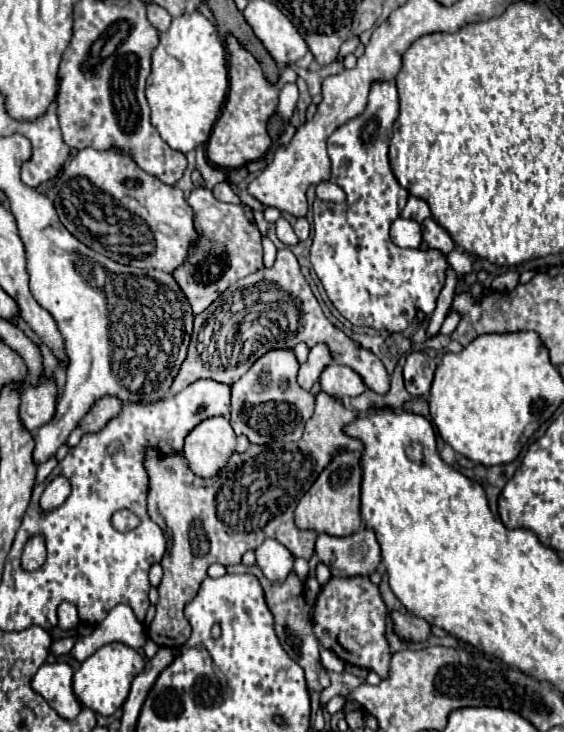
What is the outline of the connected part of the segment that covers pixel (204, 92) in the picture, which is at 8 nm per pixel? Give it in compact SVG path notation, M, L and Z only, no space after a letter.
M202 12L172 18L160 44L152 52L152 72L146 80L146 98L150 104L152 126L162 140L180 152L190 152L210 138L228 90L226 50L216 28Z

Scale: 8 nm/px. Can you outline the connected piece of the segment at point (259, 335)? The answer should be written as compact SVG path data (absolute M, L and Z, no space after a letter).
M280 250L276 254L276 262L272 268L262 268L262 270L238 280L232 288L228 288L222 296L218 296L210 304L210 308L206 308L202 314L198 314L194 318L194 332L192 332L192 340L188 346L188 356L186 356L178 376L172 382L170 392L176 394L200 378L212 378L212 380L218 380L224 384L234 384L268 350L272 350L272 348L294 348L298 342L306 342L310 348L318 342L328 344L334 362L350 366L354 372L358 372L370 390L374 390L376 394L386 394L390 390L390 376L388 376L384 364L380 362L380 358L374 356L370 350L360 348L356 342L352 342L342 330L338 330L324 316L318 300L314 298L314 294L310 290L310 284L306 282L306 278L300 272L300 264L298 264L296 256L290 250Z

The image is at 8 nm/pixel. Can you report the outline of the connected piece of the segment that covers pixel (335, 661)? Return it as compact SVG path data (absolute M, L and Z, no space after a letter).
M322 650L320 652L320 660L322 660L322 666L326 670L334 670L334 672L344 672L344 662L330 650Z

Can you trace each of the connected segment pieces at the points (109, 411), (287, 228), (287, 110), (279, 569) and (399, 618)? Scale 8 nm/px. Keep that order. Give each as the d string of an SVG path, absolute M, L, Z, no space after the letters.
M104 396L104 398L100 398L100 400L94 404L94 408L84 416L84 420L78 424L78 428L70 434L70 438L68 438L66 444L68 444L70 448L78 446L80 436L82 436L84 432L96 432L96 430L100 430L100 428L106 426L106 422L108 422L110 418L114 418L120 410L122 410L122 404L120 404L118 398L114 398L114 396Z
M280 218L280 220L276 222L276 234L278 234L278 238L280 238L284 244L288 244L288 246L298 242L298 238L296 238L296 234L294 234L292 226L290 226L284 218Z
M286 84L280 92L280 102L276 108L276 114L280 120L290 120L298 104L298 88L296 84Z
M266 538L256 548L256 564L268 580L282 582L292 572L292 554L274 538Z
M392 612L392 620L394 620L394 630L402 640L420 642L430 636L430 624L418 616Z

